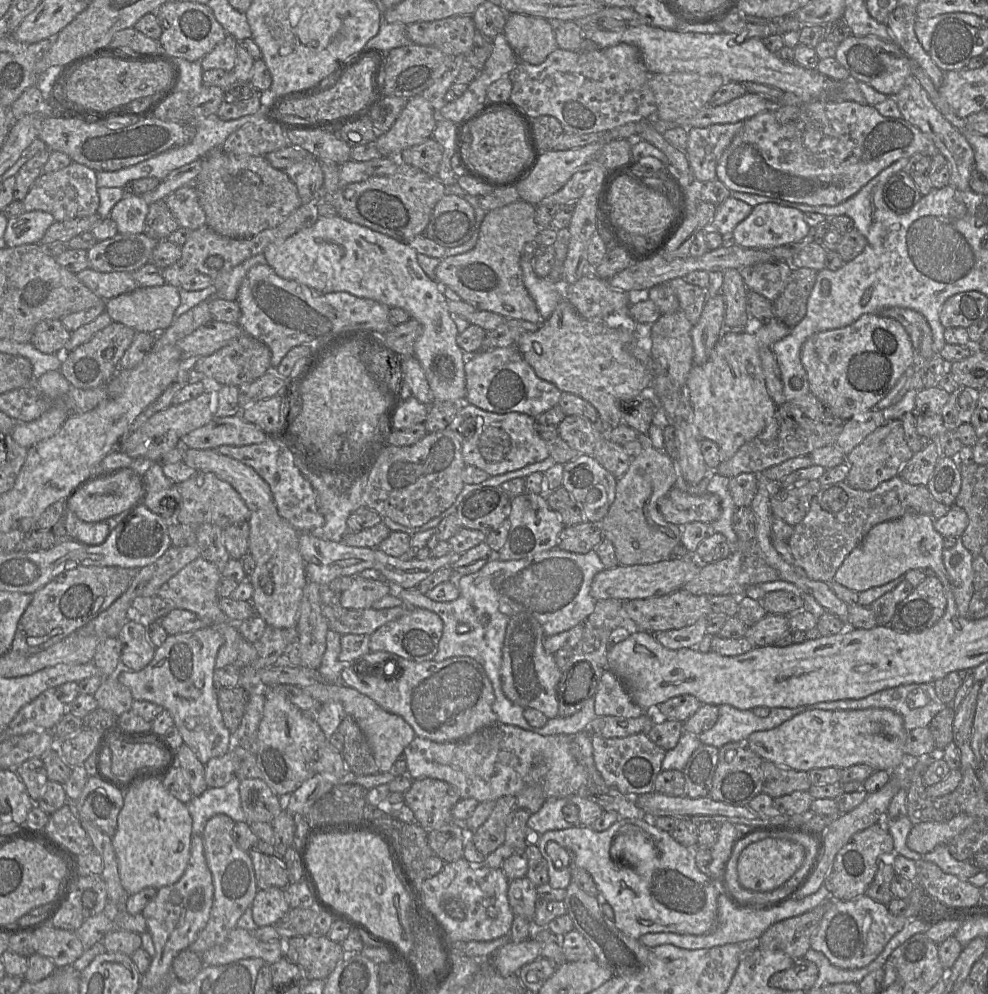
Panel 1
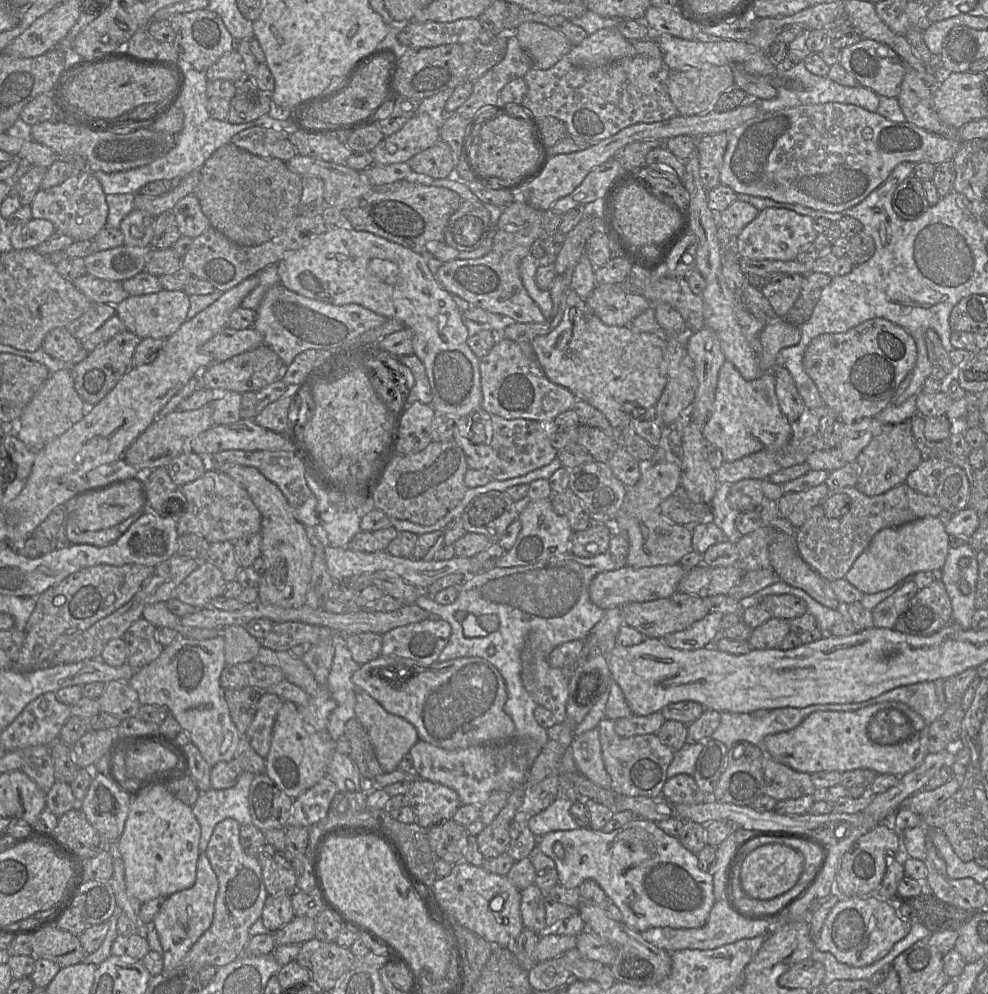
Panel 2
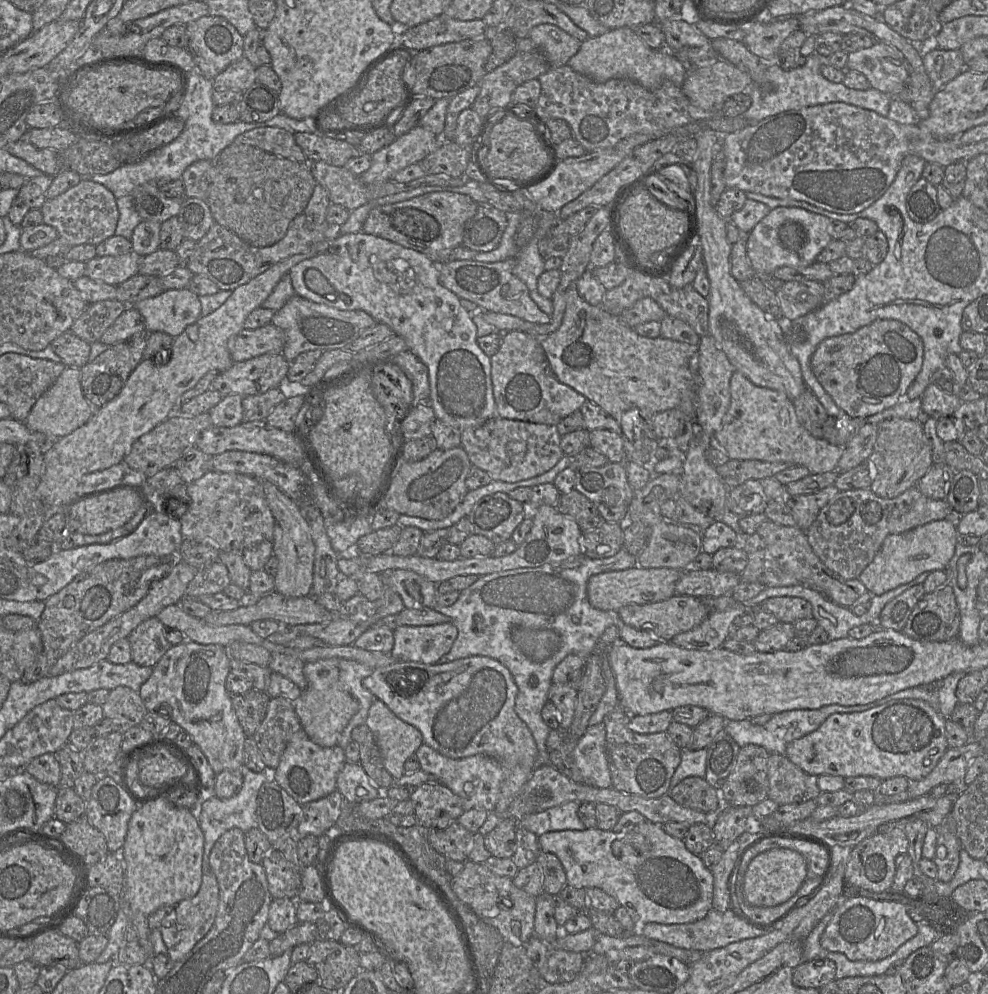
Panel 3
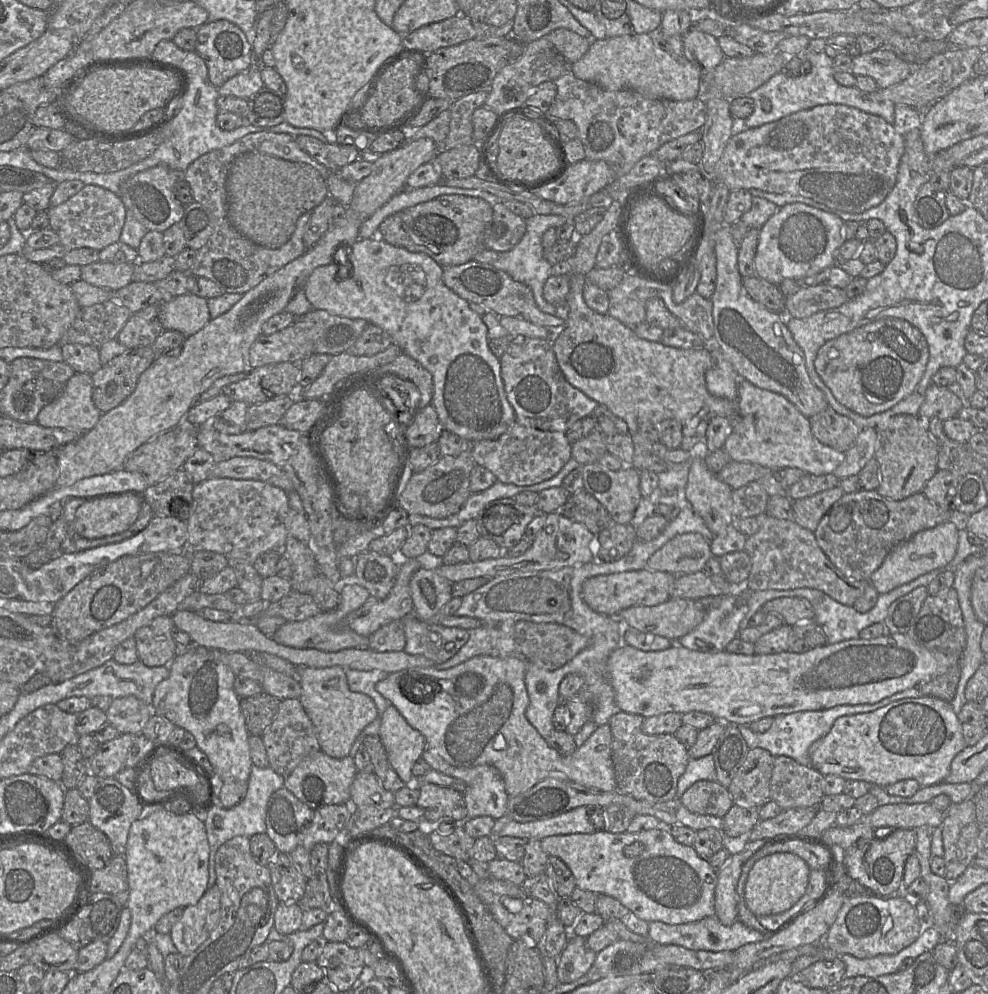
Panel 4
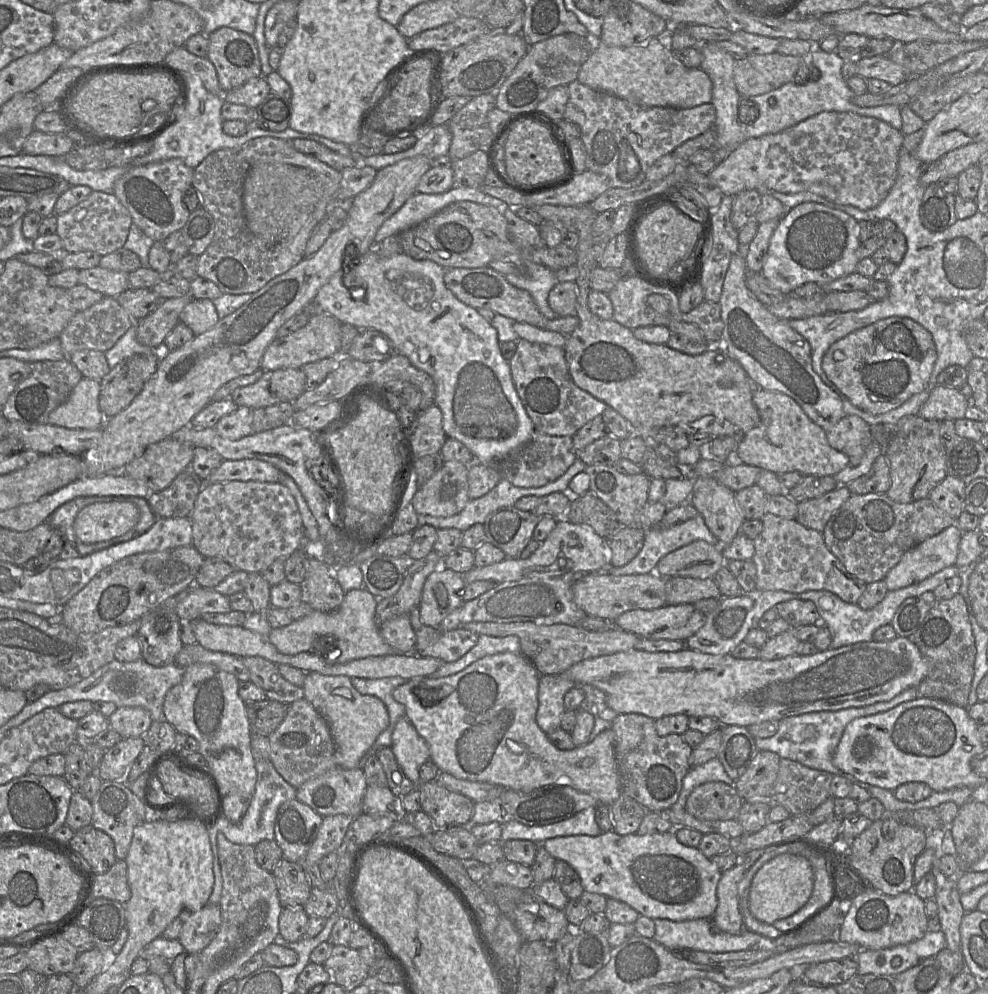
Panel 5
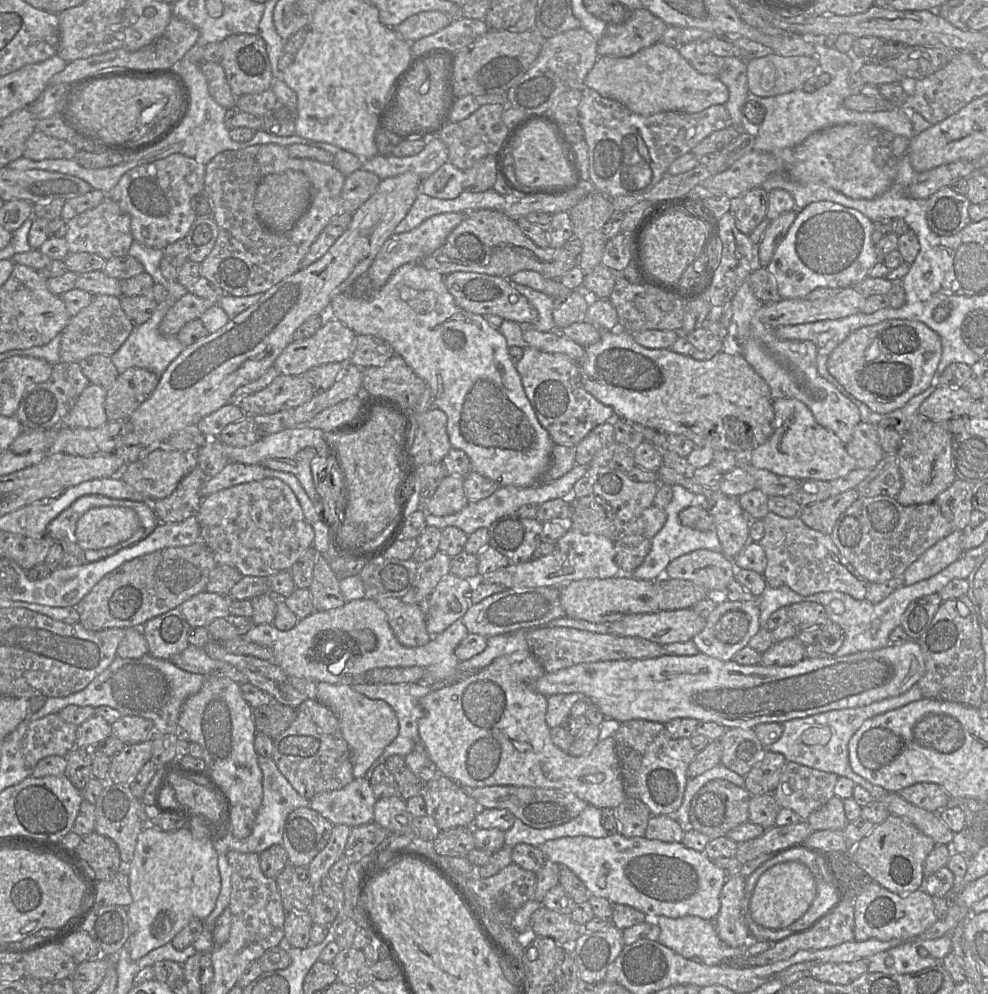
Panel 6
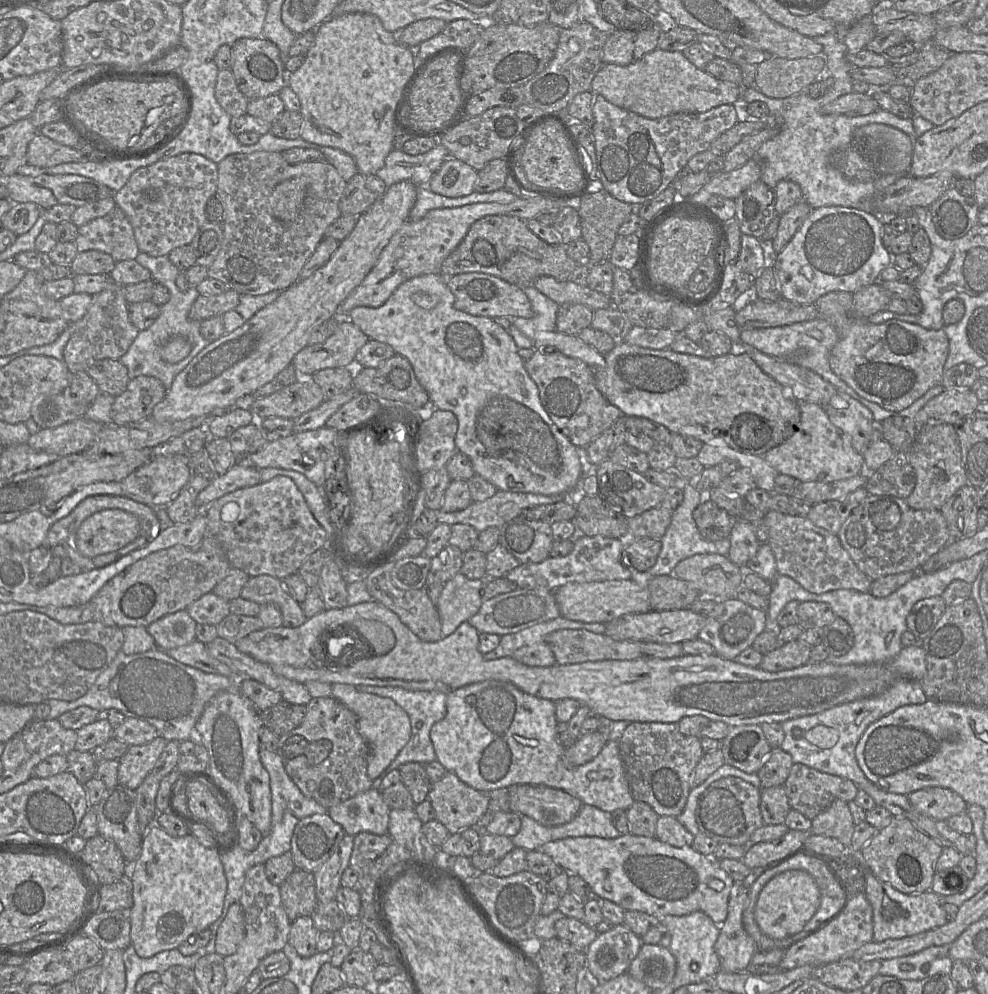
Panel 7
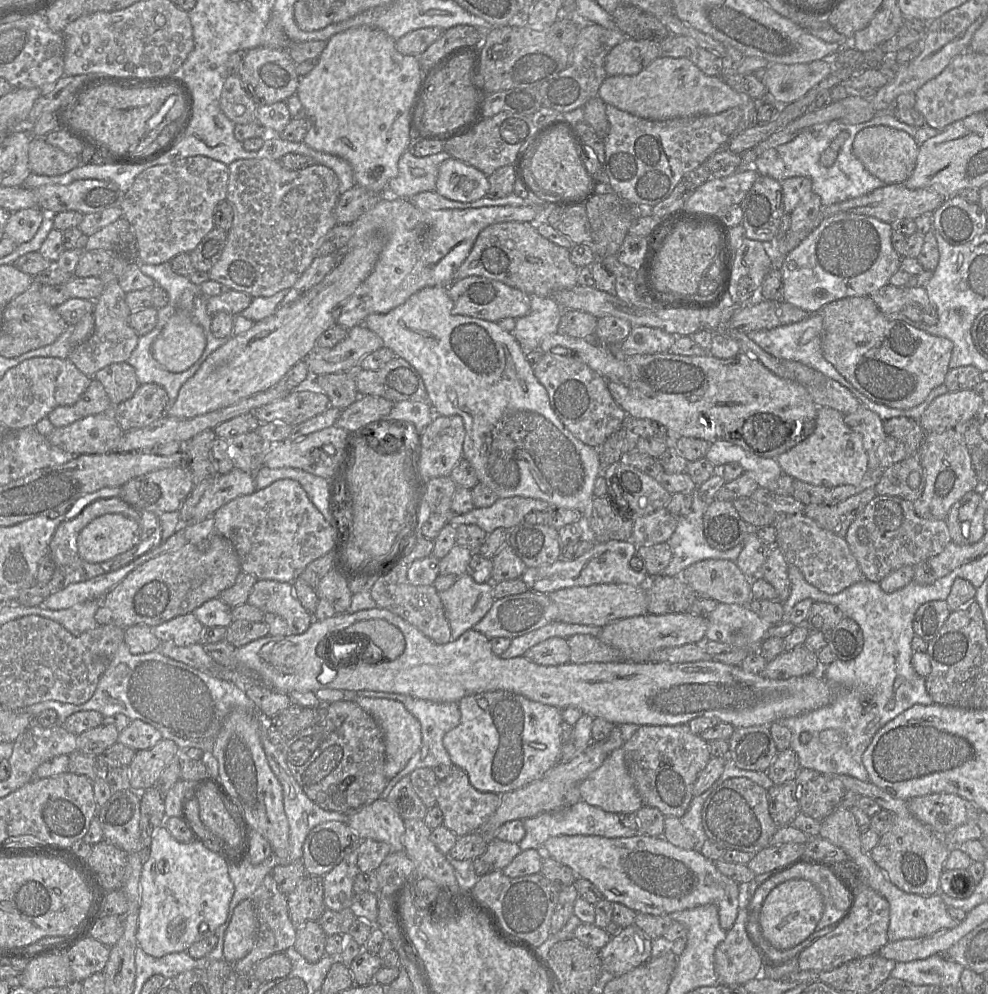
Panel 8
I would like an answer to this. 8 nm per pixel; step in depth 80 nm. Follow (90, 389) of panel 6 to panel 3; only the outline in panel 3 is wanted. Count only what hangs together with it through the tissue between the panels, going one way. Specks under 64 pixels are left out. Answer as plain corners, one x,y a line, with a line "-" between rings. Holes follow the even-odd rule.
66,366
51,387
36,401
24,423
31,431
55,440
83,426
92,415
89,401
82,390
80,368

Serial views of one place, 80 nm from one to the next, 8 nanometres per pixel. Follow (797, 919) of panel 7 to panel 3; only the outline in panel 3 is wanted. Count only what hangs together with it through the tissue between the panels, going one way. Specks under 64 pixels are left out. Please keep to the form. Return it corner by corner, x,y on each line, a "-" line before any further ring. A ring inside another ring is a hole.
770,849
757,855
748,865
744,877
743,897
749,909
761,912
762,907
774,907
792,898
806,880
808,867
803,858
789,849

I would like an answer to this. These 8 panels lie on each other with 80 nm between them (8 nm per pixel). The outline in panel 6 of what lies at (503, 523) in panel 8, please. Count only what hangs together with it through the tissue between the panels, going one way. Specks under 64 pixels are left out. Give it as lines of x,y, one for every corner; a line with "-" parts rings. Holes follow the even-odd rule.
576,464
568,473
559,479
550,482
540,482
535,486
500,486
489,497
477,502
468,502
463,509
455,514
448,516
435,516
432,514
426,514
426,524
427,526
434,526
440,530
449,526
455,526
464,531
467,535
470,535
479,528
488,528
496,519
504,515
517,512
518,509
525,504
540,505
543,502
556,498
563,498
567,500
569,493
573,489
573,485
577,480
586,475
588,467
589,466

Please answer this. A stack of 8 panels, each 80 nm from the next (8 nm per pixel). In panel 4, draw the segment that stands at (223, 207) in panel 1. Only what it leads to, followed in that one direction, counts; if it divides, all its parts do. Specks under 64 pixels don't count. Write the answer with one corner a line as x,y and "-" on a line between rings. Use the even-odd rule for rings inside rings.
245,152
233,160
228,172
227,193
228,219
232,226
268,249
283,246
293,234
297,220
328,197
325,180
313,167
259,152

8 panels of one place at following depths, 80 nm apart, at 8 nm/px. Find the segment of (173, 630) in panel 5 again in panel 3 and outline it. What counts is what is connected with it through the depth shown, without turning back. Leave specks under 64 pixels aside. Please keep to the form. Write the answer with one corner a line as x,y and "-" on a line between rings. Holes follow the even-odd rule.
156,617
140,623
128,636
132,662
146,667
154,667
172,647
166,639
168,629

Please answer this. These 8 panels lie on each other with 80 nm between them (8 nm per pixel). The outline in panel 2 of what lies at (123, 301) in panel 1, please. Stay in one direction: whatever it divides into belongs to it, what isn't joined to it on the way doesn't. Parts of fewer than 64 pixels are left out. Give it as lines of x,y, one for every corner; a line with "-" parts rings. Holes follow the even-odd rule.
166,290
138,296
127,296
115,305
116,315
128,331
141,339
146,337
166,339
175,333
188,319
189,295
182,290

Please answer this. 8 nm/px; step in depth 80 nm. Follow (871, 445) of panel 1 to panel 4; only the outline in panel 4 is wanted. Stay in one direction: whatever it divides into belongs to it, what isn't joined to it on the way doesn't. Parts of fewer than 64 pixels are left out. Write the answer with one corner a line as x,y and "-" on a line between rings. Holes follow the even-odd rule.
899,414
877,425
878,441
874,458
880,466
880,484
876,491
891,500
903,500
923,492
938,468
938,446
929,429
930,419
920,415

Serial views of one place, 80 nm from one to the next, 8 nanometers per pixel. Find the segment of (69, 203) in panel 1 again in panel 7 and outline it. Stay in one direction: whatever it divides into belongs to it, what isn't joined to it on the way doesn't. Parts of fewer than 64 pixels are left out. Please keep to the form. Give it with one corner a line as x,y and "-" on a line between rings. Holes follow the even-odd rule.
118,206
105,216
95,218
78,227
78,235
74,243
78,252
98,250
109,254
115,262
136,259
139,253
133,227
124,211

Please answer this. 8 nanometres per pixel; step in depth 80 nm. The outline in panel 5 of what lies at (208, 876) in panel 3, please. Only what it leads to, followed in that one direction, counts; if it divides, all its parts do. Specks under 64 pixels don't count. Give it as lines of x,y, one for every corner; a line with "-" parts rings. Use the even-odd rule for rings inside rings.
208,903
201,910
192,913
184,922
178,937
185,953
196,954
207,947
217,933
220,924
220,904

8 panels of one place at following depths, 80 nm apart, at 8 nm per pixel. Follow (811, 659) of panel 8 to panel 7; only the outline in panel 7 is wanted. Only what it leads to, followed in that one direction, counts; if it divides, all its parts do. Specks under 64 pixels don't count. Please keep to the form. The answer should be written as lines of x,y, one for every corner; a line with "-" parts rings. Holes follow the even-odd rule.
798,640
787,642
763,655
760,668
768,672
779,672
801,667
811,662
811,647

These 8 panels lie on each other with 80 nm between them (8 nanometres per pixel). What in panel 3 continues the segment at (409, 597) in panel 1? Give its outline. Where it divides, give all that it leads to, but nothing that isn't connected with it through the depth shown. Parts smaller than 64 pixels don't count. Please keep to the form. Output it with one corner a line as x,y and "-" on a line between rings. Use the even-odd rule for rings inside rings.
624,548
609,558
593,559
580,554
560,563
483,575
470,587
462,590
453,605
445,607
437,604
433,608
451,618
458,630
450,651
439,659
438,664
470,656
486,656
498,660
511,672
518,688
515,712
527,725
535,740
539,752
538,766
548,764
547,739
551,729
543,721
541,710
549,702
554,669
570,654
586,660
599,650
600,638
605,630
612,625
621,625
617,612
599,610
590,604
587,595
588,580
602,572
635,566
638,566
637,556
-
515,626
551,629
559,634
560,647
547,660
534,662
514,644
512,630

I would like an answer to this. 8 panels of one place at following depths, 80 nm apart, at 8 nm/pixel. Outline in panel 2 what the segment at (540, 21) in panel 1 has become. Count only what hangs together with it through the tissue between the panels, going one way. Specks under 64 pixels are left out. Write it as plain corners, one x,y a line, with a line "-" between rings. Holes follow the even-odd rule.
524,22
514,32
521,48
539,69
553,67
573,47
561,32
542,23

